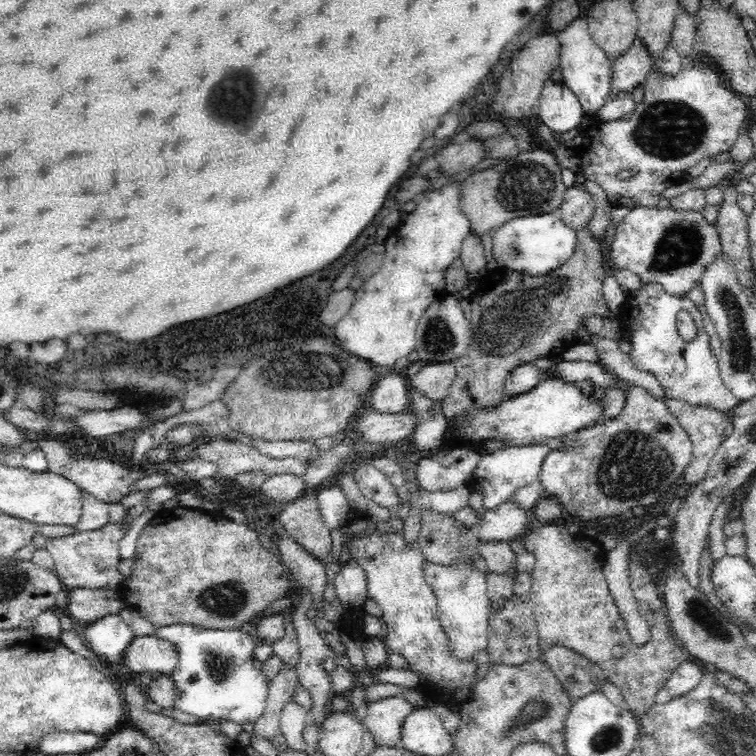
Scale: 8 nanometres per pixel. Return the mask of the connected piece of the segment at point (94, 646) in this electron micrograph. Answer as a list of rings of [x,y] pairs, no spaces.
[[[108,614],[88,624],[84,638],[90,650],[96,654],[96,658],[104,656],[106,662],[126,668],[124,650],[128,650],[128,646],[136,636],[132,634],[130,626],[126,626],[126,622],[120,618],[120,614]]]

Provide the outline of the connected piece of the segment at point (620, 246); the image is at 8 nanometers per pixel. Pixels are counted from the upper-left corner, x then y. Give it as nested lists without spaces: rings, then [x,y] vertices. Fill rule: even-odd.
[[[638,206],[616,228],[608,266],[618,270],[630,270],[642,284],[658,284],[672,298],[688,298],[694,286],[700,284],[700,276],[706,266],[722,256],[722,240],[714,224],[708,224],[702,210],[674,210],[656,206]]]

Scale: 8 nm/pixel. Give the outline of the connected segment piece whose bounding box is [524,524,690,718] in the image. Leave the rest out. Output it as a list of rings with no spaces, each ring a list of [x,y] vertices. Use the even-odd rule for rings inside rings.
[[[540,524],[530,534],[524,534],[524,550],[534,552],[536,556],[536,564],[530,572],[532,588],[524,600],[532,606],[538,622],[540,648],[546,650],[550,646],[566,646],[592,660],[604,670],[606,678],[622,690],[626,708],[640,718],[650,710],[650,706],[656,704],[658,690],[666,688],[668,678],[690,656],[684,646],[672,638],[668,608],[664,600],[660,600],[658,588],[648,576],[648,570],[640,562],[638,554],[634,550],[628,554],[628,572],[632,592],[638,600],[638,610],[650,624],[650,640],[644,646],[638,646],[632,640],[626,622],[620,616],[620,608],[614,604],[604,576],[602,558],[606,552],[598,538],[570,534],[566,526]]]

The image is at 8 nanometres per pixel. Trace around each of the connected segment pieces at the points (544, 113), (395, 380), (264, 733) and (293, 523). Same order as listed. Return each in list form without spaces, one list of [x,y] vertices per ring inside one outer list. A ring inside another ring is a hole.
[[[546,80],[540,92],[536,114],[552,132],[560,132],[564,134],[564,138],[576,134],[582,118],[586,116],[576,94],[566,84],[552,80]]]
[[[392,372],[382,374],[370,392],[370,406],[380,414],[404,414],[410,410],[410,384]]]
[[[284,668],[276,674],[274,680],[270,680],[270,694],[268,694],[268,702],[266,702],[266,710],[264,714],[256,720],[256,728],[254,734],[266,738],[268,742],[272,742],[276,738],[276,734],[280,736],[280,718],[282,718],[282,710],[284,704],[292,700],[294,692],[298,686],[298,674],[292,668]]]
[[[306,490],[298,500],[286,504],[286,508],[280,512],[278,520],[282,522],[284,528],[284,536],[294,538],[310,556],[314,556],[316,560],[326,562],[332,556],[332,540],[330,540],[330,530],[320,514],[318,508],[318,494],[316,490]]]

